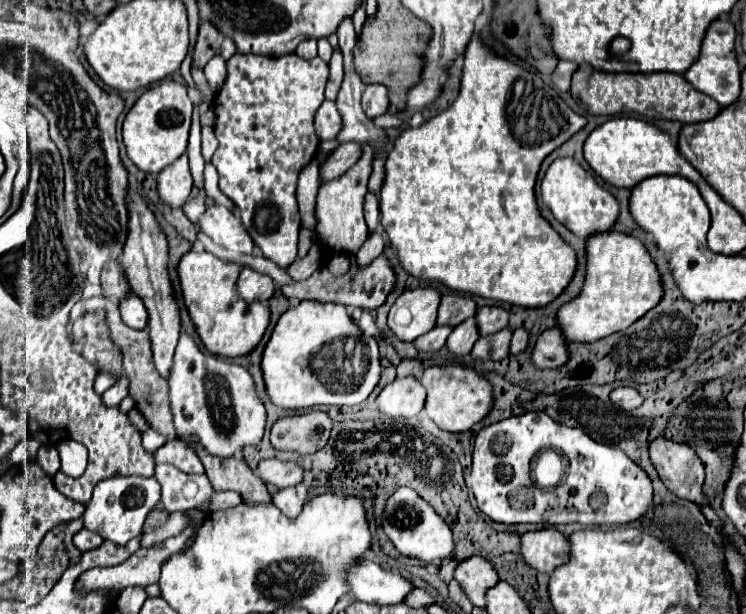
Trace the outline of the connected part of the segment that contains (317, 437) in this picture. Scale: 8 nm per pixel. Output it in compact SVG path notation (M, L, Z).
M314 410L298 416L284 416L272 424L270 440L276 450L294 450L298 454L314 454L324 448L330 438L332 420L326 412Z

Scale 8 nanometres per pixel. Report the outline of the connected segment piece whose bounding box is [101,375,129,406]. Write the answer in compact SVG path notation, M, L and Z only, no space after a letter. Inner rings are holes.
M123 375L113 386L101 396L106 406L117 406L128 395L129 379Z

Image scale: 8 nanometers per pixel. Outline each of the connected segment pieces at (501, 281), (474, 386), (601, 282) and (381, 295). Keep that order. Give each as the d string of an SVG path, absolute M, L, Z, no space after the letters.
M478 32L474 34L474 38L470 40L470 44L464 52L464 66L462 66L460 82L462 82L460 94L450 108L446 108L444 112L440 112L438 116L434 116L432 120L428 120L426 124L422 124L418 128L406 128L396 138L396 144L388 152L386 180L384 180L384 186L382 186L382 192L380 192L382 226L384 226L390 242L398 250L398 258L400 258L404 270L410 272L412 276L424 278L424 280L438 280L438 282L446 284L454 290L470 292L470 294L476 294L476 296L482 296L482 298L492 298L492 300L508 302L508 304L516 304L516 306L522 306L522 308L542 308L548 302L556 300L564 292L564 288L570 284L570 280L576 272L578 260L576 260L574 250L542 218L538 204L536 204L536 194L534 194L536 176L538 176L538 170L540 170L540 164L544 162L544 158L548 154L552 154L558 146L562 146L566 140L570 140L578 130L582 130L588 120L580 114L578 114L578 118L566 118L568 106L552 86L548 86L536 72L524 70L522 66L518 66L518 64L514 64L506 58L496 56L490 50L490 46L480 40Z
M455 362L429 366L424 370L422 384L428 392L428 402L424 412L434 420L442 430L448 432L466 432L474 424L484 420L492 410L492 384L476 374L473 369Z
M614 230L594 234L588 238L586 252L588 266L582 294L570 304L564 304L558 312L558 324L570 342L594 342L626 330L648 310L660 304L664 296L658 266L638 238Z
M352 254L350 256L350 270L346 274L334 276L328 272L326 266L320 266L308 280L286 284L280 290L288 300L294 300L294 302L318 300L318 302L336 302L336 304L344 304L344 306L360 306L366 310L376 310L386 302L386 298L394 290L394 286L396 286L396 274L394 274L390 260L384 254L374 258L366 266L358 266L356 256Z

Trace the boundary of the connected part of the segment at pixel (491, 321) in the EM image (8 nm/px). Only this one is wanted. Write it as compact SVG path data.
M484 306L476 312L476 316L478 316L480 336L494 334L494 332L508 326L508 312L500 306Z

